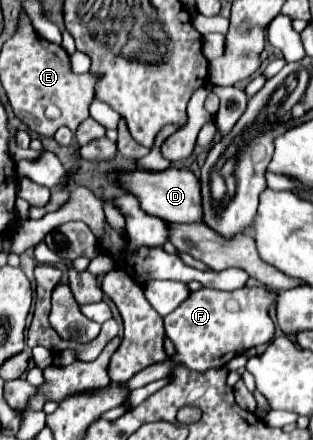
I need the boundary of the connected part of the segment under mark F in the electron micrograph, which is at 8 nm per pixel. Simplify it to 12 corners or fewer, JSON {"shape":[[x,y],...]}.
{"shape":[[264,287],[200,289],[164,317],[168,361],[136,373],[138,389],[226,367],[270,343],[276,297]]}

